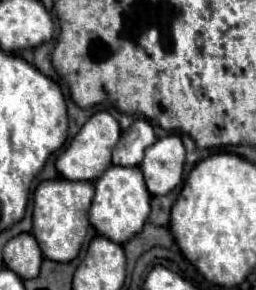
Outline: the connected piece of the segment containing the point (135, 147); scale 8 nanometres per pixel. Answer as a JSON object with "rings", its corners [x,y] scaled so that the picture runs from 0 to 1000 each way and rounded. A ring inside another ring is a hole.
{"rings":[[[531,414],[477,455],[461,503],[445,510],[438,559],[461,572],[547,572],[563,517],[609,490],[609,462],[570,414]]]}

